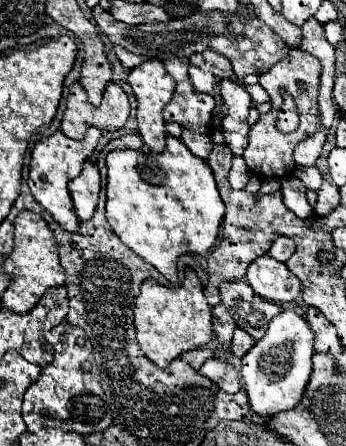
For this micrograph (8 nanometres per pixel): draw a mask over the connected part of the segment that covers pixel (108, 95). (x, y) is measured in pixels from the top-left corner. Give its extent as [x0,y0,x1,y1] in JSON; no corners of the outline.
[61,82,129,140]

